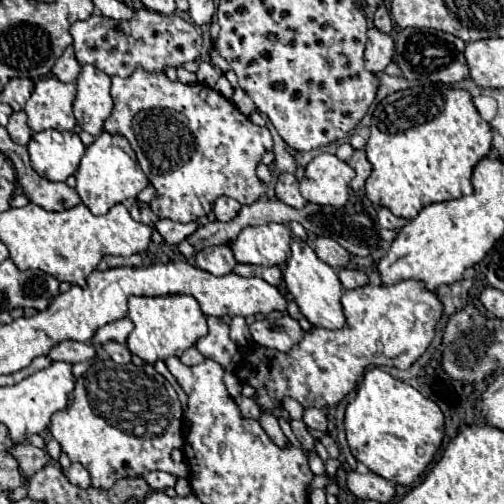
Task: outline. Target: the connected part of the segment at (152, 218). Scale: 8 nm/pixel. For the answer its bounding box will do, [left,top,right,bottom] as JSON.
[130,204,158,226]

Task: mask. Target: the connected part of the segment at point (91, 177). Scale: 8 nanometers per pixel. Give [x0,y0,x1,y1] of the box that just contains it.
[76,132,150,214]

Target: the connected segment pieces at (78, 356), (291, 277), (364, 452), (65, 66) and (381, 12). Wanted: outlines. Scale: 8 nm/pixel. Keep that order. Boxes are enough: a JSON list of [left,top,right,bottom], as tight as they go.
[[48,342,98,364],[284,238,346,330],[346,368,444,486],[52,46,82,82],[374,6,392,32]]

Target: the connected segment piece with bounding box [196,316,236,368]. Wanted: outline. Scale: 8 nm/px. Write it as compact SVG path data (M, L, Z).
M208 316L208 334L196 342L196 348L224 368L232 362L236 352L236 344L228 334L228 324L216 316Z

